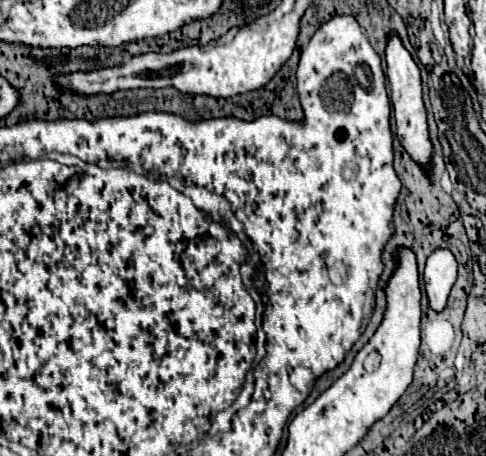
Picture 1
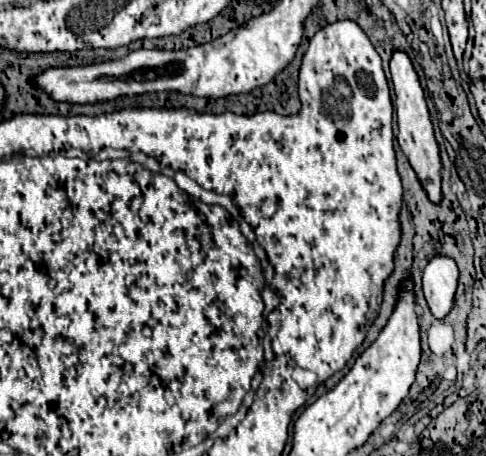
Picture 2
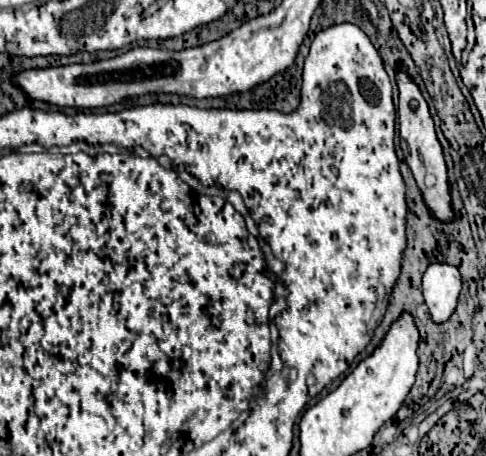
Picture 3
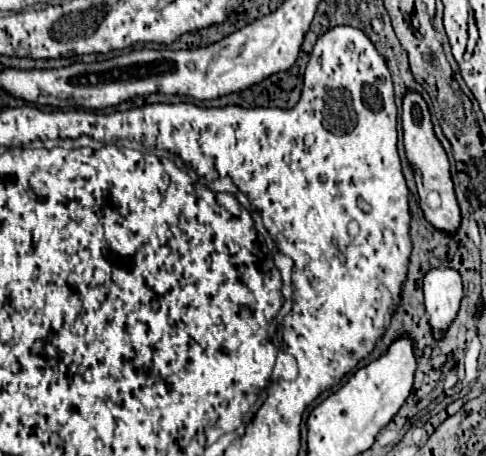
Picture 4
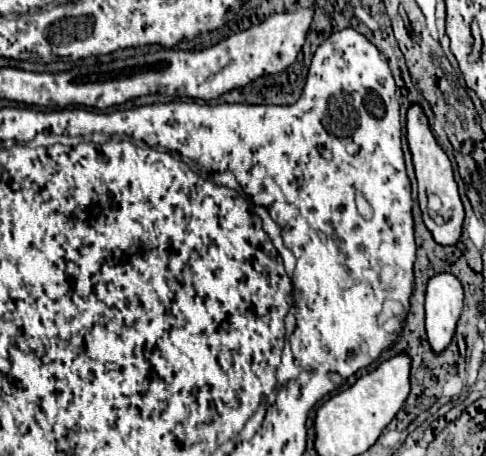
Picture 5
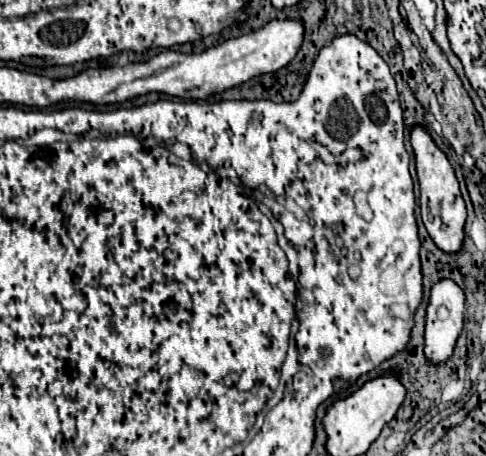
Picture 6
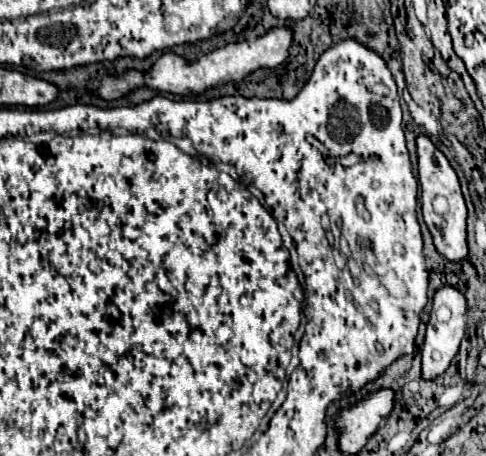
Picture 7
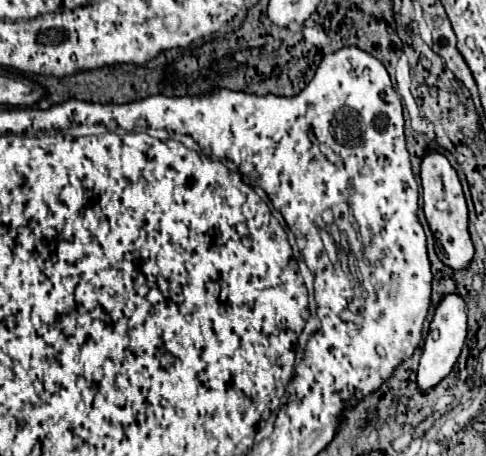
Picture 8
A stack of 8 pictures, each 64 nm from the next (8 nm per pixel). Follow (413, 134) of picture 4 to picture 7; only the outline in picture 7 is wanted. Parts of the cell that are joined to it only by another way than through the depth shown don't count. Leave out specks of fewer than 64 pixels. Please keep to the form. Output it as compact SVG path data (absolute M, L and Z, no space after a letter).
M424 134L416 136L416 152L418 152L418 180L422 186L420 202L422 202L424 222L432 234L436 250L444 258L460 262L466 258L468 246L466 246L466 204L460 192L458 176L450 166L448 158L430 142L428 136Z

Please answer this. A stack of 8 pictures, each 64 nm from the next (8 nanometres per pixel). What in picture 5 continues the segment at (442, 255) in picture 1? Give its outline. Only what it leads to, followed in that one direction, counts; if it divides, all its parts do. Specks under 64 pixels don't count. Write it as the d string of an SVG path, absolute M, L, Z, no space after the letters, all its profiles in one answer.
M452 272L434 274L426 286L426 334L432 350L442 352L462 312L462 284Z

